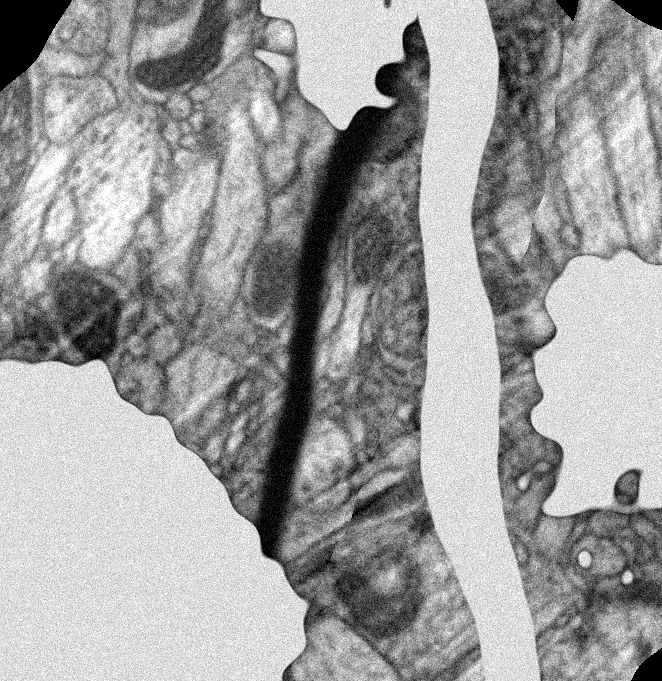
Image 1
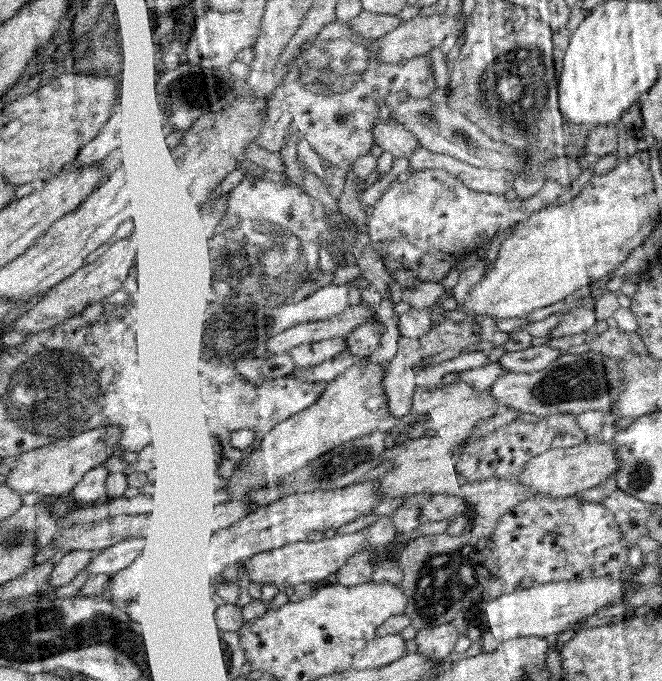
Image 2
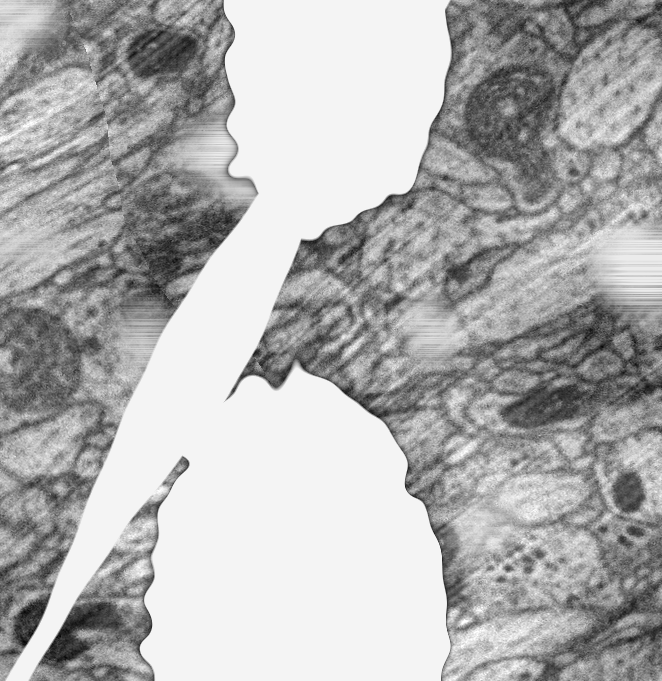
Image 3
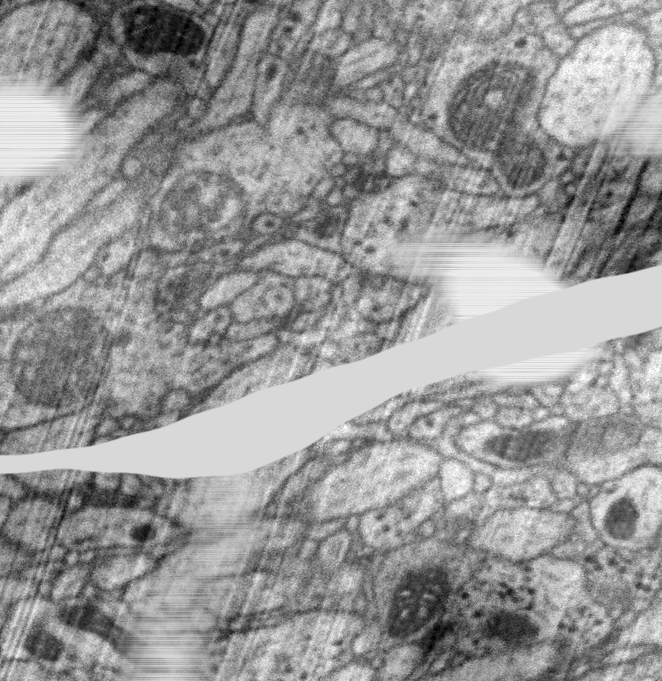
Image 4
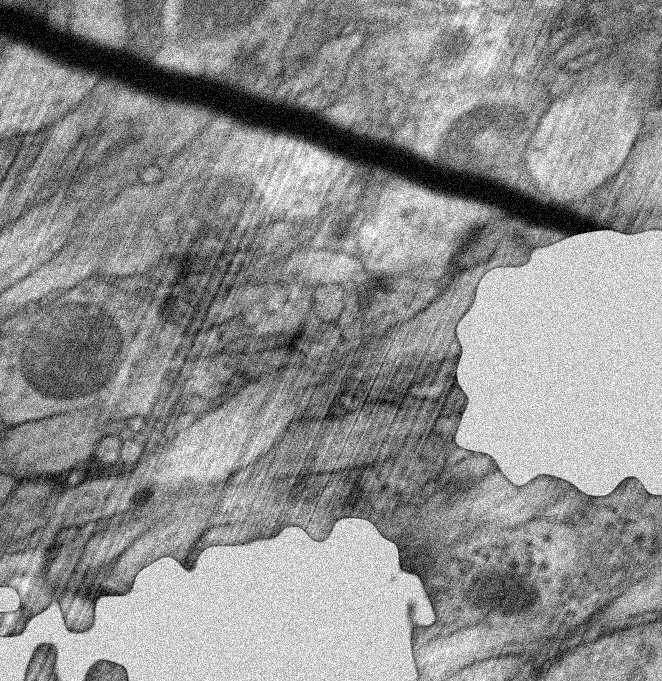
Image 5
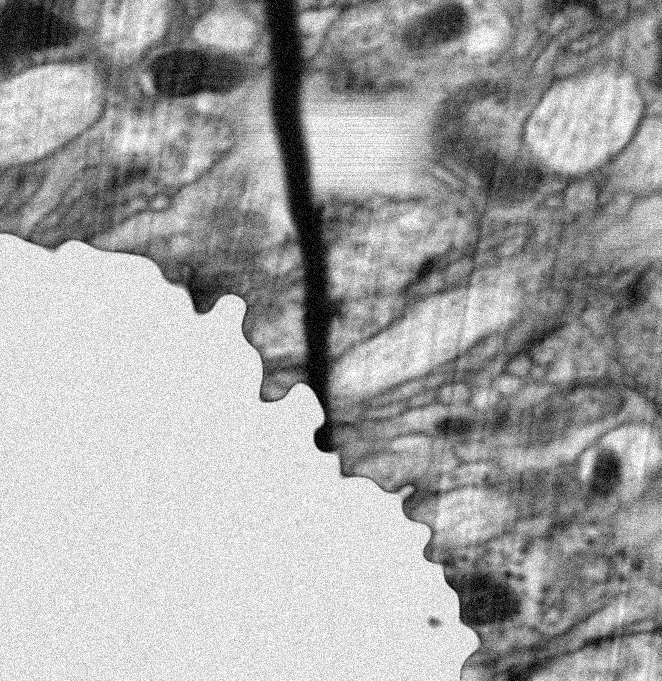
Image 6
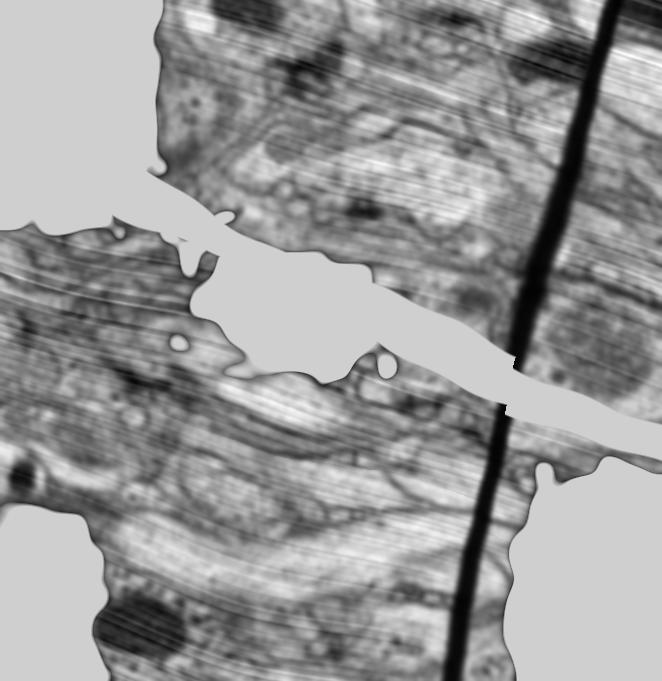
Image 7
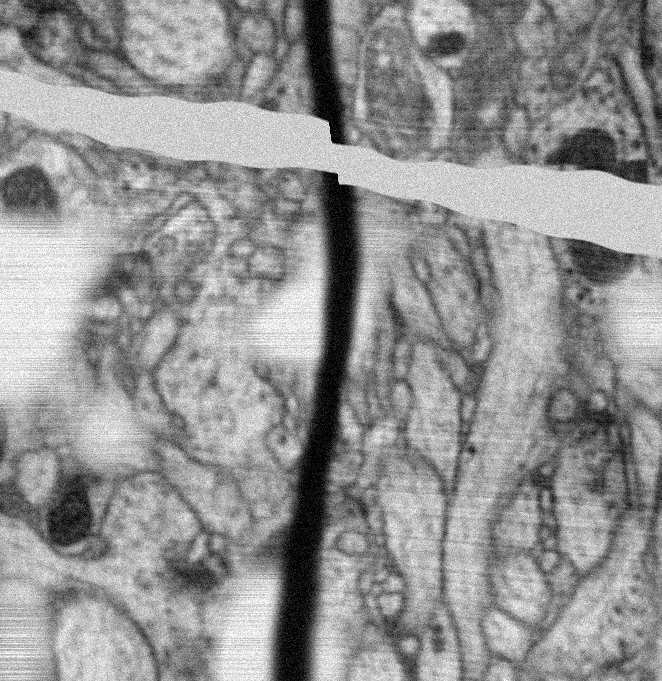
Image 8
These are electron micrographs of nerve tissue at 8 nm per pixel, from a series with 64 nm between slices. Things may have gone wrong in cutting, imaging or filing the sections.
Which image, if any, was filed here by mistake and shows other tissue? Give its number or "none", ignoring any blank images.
none

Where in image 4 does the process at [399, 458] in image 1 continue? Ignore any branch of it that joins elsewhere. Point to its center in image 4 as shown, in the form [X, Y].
[358, 139]

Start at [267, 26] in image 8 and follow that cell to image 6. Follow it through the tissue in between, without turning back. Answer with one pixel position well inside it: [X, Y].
[580, 197]

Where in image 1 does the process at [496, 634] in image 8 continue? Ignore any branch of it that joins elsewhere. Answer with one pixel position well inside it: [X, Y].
[263, 113]

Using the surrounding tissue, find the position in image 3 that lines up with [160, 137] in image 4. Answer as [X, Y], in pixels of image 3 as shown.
[141, 147]

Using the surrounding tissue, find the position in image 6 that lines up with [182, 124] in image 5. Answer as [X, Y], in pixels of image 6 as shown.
[191, 159]

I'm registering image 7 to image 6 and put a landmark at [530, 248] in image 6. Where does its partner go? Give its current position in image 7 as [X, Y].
[128, 281]

